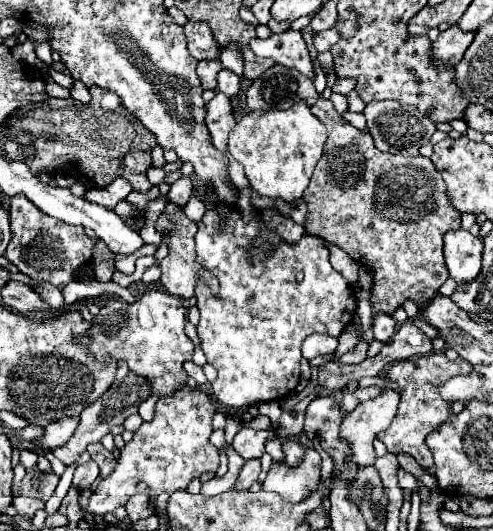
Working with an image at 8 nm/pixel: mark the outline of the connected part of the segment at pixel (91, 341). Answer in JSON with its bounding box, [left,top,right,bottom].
[74,290,194,398]

